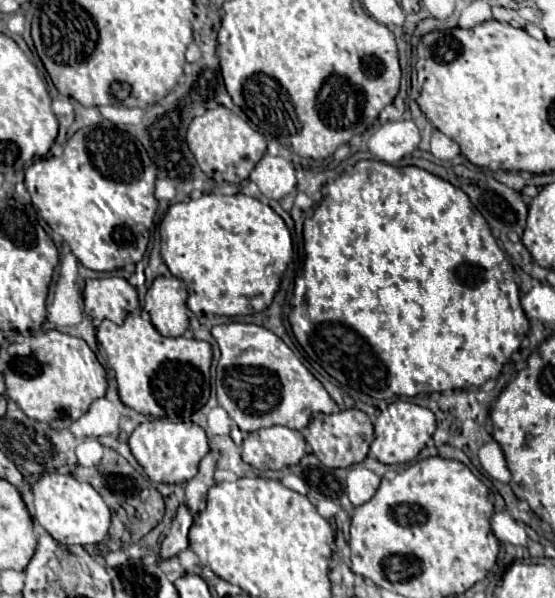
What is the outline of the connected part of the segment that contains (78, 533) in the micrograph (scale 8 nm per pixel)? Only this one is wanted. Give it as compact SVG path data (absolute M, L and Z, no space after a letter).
M44 474L32 486L32 514L38 524L60 544L100 544L110 528L110 508L100 498L100 494L86 482L78 482L74 476Z

